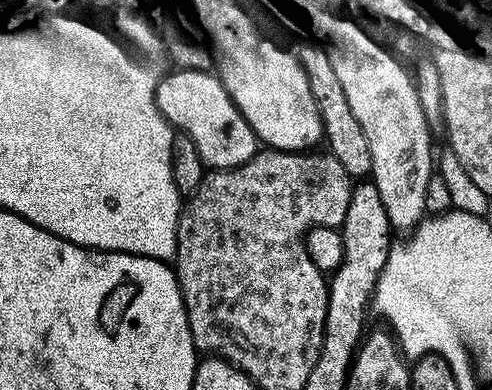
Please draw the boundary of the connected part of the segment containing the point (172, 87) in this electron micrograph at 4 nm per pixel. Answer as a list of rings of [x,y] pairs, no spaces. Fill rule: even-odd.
[[[169,71],[156,88],[156,105],[176,132],[185,132],[192,139],[202,162],[209,169],[242,166],[250,162],[258,151],[254,130],[246,118],[242,118],[238,106],[234,106],[220,77],[211,71]]]

